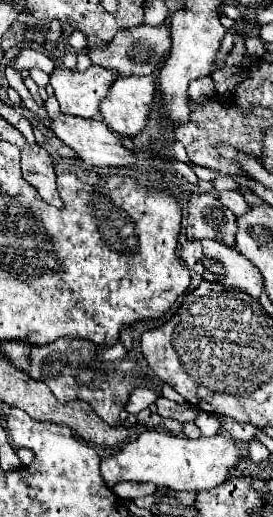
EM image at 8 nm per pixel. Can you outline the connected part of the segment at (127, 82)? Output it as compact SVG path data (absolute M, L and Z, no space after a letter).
M152 75L118 77L100 103L104 123L118 135L134 137L148 121L154 93L156 85Z

